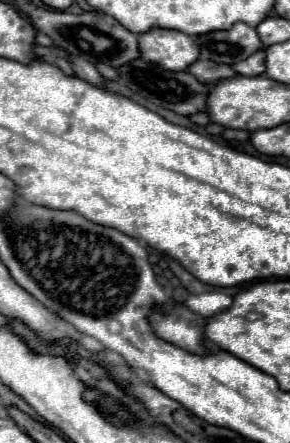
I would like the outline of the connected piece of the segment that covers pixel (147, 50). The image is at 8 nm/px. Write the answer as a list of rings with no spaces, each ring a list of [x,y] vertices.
[[[153,27],[141,33],[139,41],[141,59],[169,71],[185,71],[199,57],[197,43],[181,31]]]

